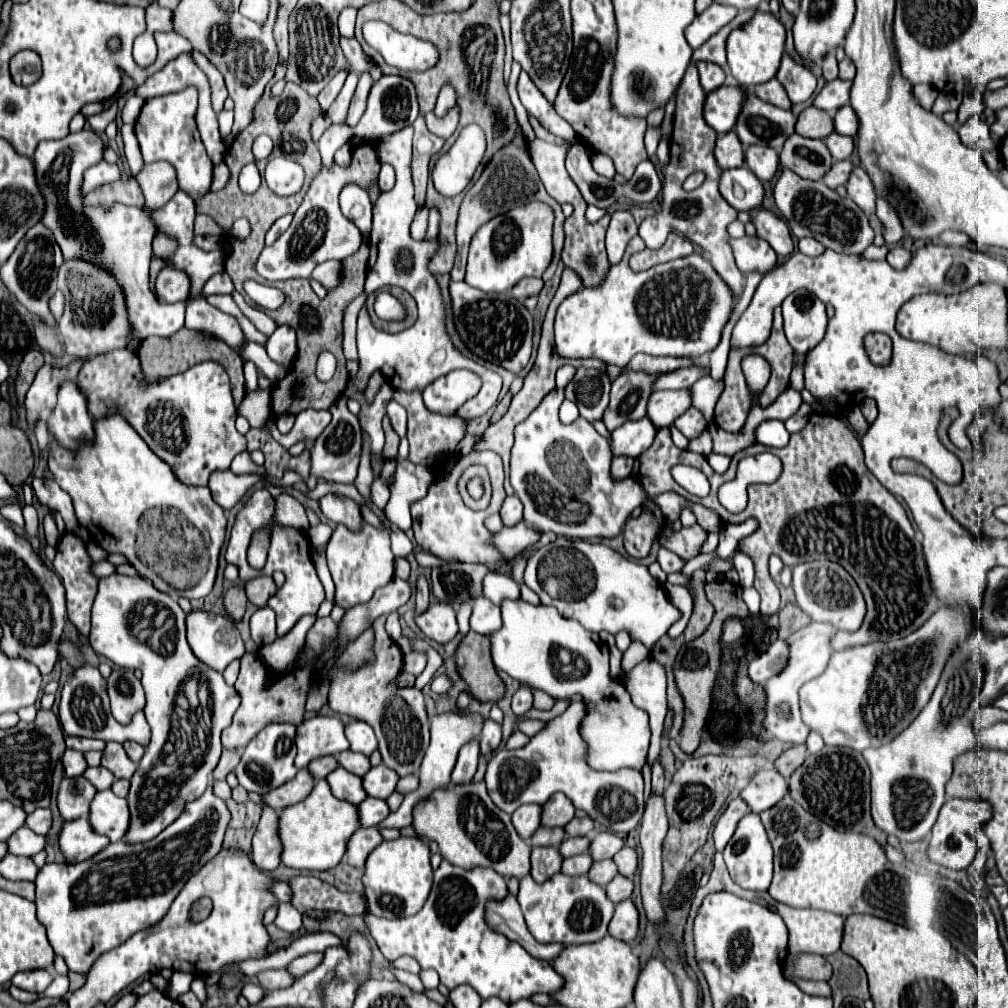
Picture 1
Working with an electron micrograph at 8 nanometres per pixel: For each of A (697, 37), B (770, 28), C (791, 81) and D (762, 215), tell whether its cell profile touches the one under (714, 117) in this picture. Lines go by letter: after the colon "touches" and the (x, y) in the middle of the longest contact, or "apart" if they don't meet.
A: apart
B: touches (739, 85)
C: apart
D: apart

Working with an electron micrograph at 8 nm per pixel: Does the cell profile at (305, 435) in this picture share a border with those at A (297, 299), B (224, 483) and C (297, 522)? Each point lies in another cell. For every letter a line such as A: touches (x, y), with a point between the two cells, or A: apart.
A: touches (312, 408)
B: apart
C: apart

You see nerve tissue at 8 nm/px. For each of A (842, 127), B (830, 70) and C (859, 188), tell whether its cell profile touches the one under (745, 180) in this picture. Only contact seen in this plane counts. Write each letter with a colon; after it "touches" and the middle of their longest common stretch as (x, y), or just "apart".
A: apart
B: apart
C: apart

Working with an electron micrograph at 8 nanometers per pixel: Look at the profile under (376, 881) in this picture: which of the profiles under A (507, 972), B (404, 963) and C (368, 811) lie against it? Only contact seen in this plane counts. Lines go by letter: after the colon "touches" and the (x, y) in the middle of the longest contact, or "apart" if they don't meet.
A: touches (413, 914)
B: apart
C: apart

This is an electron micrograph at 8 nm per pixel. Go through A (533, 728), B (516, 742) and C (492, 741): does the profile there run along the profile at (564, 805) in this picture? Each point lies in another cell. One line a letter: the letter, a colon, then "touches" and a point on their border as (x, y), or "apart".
A: apart
B: apart
C: apart

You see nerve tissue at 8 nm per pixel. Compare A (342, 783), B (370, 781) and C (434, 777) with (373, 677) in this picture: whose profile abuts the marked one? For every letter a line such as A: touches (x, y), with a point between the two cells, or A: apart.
A: apart
B: touches (391, 768)
C: touches (427, 748)

